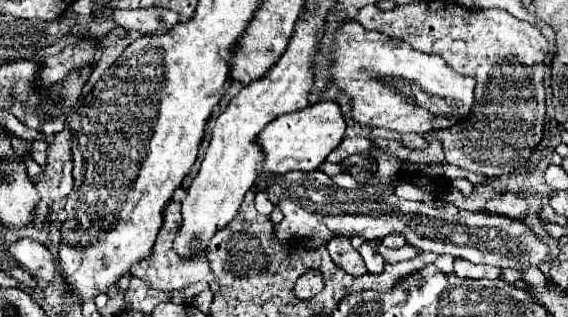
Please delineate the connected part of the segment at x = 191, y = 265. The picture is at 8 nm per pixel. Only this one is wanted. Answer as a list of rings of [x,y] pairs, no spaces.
[[[168,204],[166,210],[164,210],[164,224],[158,232],[158,238],[156,238],[156,244],[152,248],[152,254],[144,260],[140,260],[138,264],[132,266],[130,274],[148,282],[152,288],[156,290],[164,290],[164,292],[172,292],[172,290],[184,290],[184,288],[190,288],[198,282],[212,282],[214,280],[214,274],[210,272],[210,266],[208,266],[208,260],[204,254],[192,258],[192,260],[184,260],[180,258],[174,248],[172,248],[172,240],[174,240],[174,234],[180,226],[180,204]]]

